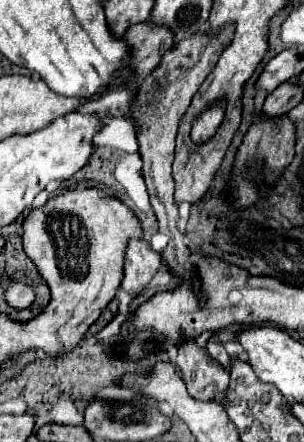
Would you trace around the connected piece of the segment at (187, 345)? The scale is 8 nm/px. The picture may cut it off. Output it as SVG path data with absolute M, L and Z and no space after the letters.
M193 339L181 341L177 367L183 373L183 379L191 397L201 401L215 399L221 405L225 405L223 391L227 389L229 373L205 349L197 347Z

